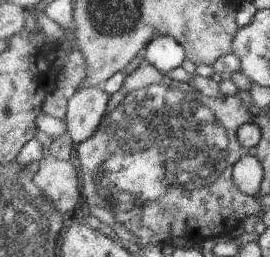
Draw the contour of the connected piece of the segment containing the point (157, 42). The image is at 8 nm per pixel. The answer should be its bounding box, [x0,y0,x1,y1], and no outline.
[143,36,186,72]

